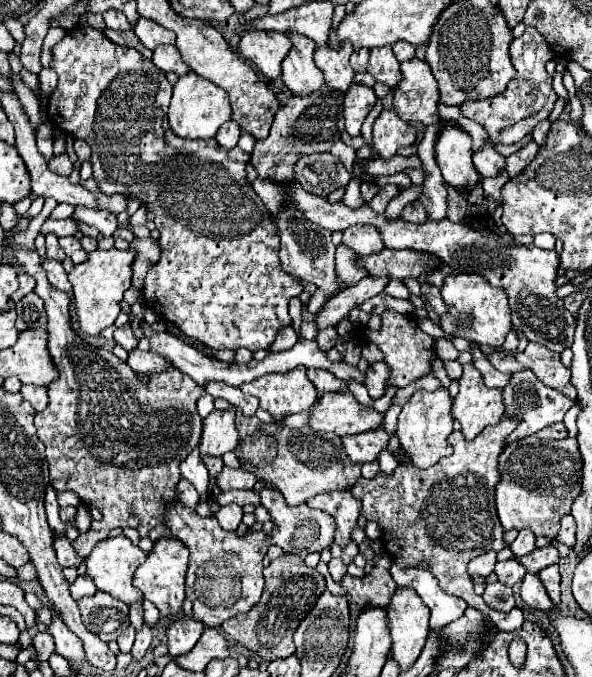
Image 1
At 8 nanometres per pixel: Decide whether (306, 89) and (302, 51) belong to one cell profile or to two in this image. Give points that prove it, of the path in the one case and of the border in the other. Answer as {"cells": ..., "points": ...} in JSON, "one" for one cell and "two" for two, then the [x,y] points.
{"cells":"one","points":[[307,70]]}

